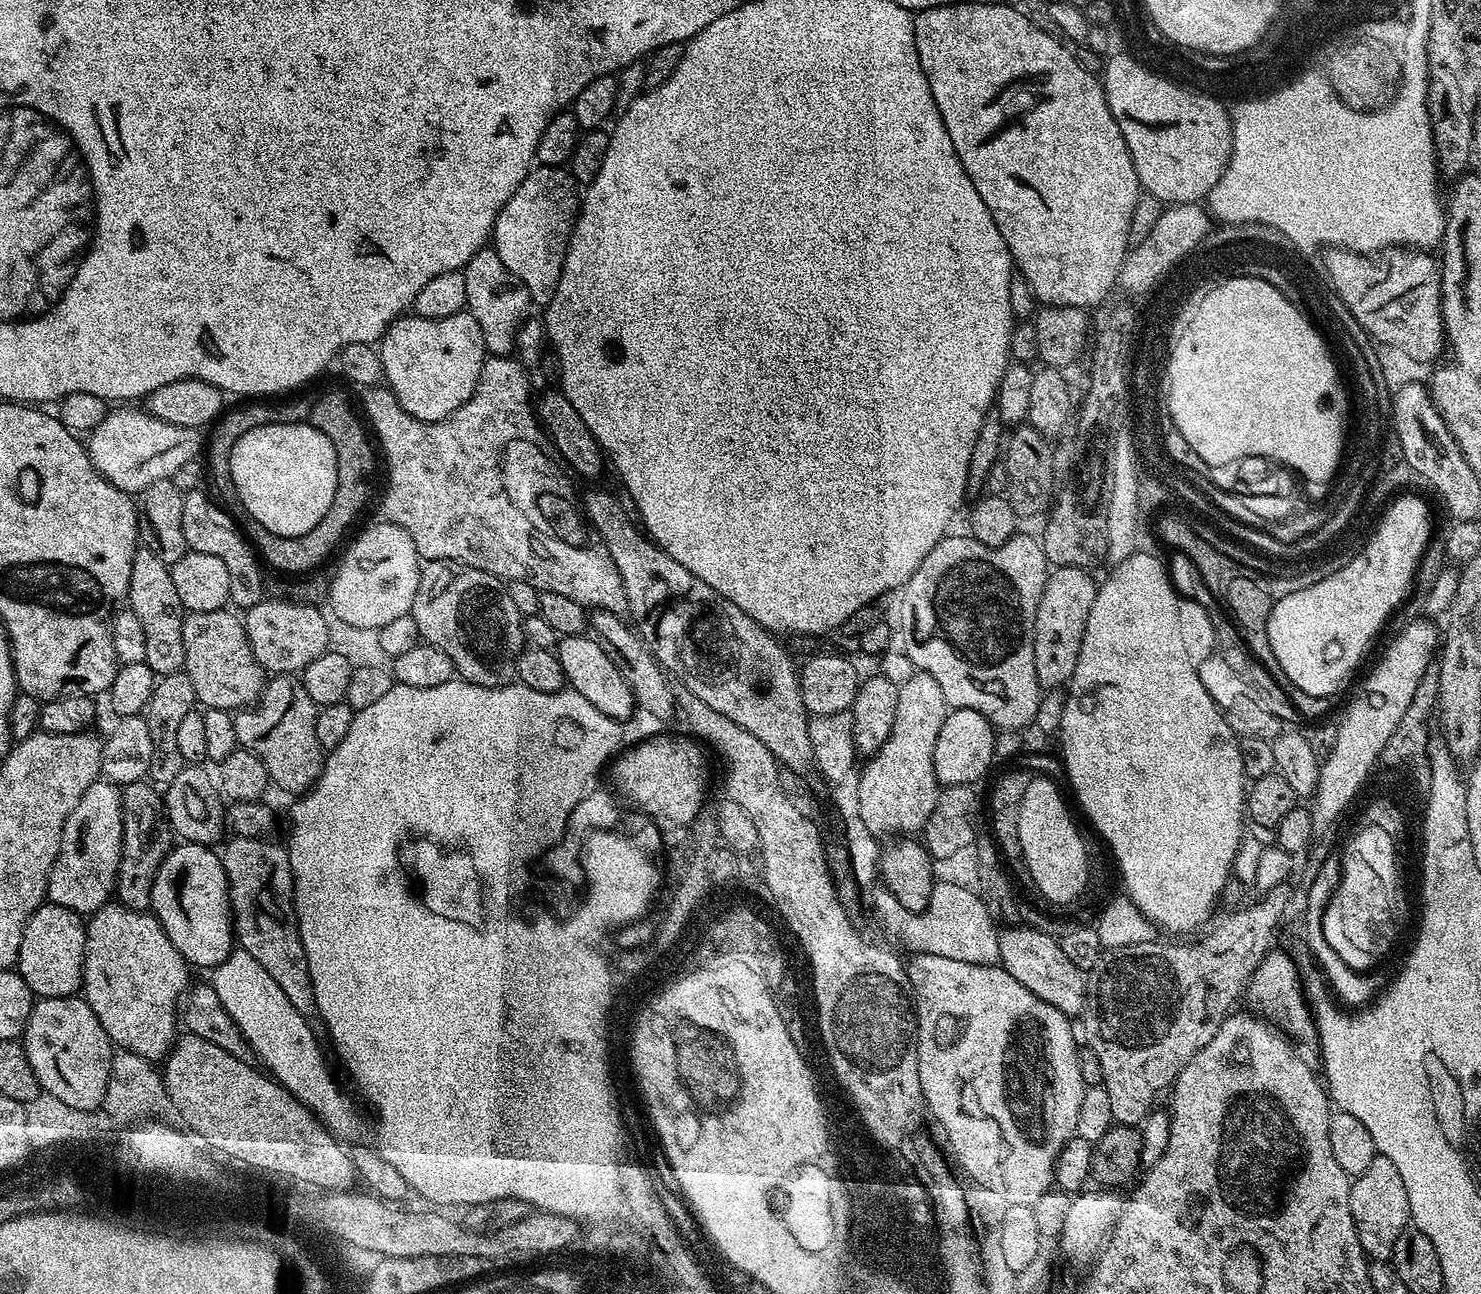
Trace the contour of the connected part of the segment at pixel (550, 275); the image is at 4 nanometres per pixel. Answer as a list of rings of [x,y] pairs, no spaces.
[[[544,165],[533,167],[495,220],[492,247],[502,260],[502,264],[518,278],[521,284],[526,286],[529,299],[535,305],[540,304],[539,307],[542,308],[547,307],[550,298],[554,296],[558,278],[561,276],[561,266],[542,266],[542,260],[544,264],[546,260],[558,260],[560,252],[565,252],[568,248],[569,238],[579,211],[580,194],[576,191],[578,191],[578,186],[565,167],[556,168]]]

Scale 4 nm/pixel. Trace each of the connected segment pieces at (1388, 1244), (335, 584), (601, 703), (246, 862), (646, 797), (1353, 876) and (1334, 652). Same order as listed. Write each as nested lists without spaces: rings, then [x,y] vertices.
[[[1377,1154],[1370,1167],[1351,1181],[1350,1214],[1354,1218],[1354,1226],[1358,1230],[1358,1242],[1365,1256],[1372,1260],[1391,1261],[1394,1242],[1398,1242],[1398,1234],[1409,1227],[1410,1198],[1406,1198],[1406,1186],[1394,1167],[1390,1158]]]
[[[379,522],[372,524],[348,549],[336,572],[331,573],[332,589],[328,595],[331,615],[350,626],[379,630],[393,618],[409,615],[418,590],[422,561],[410,534],[402,526]]]
[[[588,634],[579,636],[561,636],[554,648],[558,662],[564,671],[564,678],[567,687],[571,691],[582,694],[590,706],[598,706],[602,714],[606,714],[610,719],[617,722],[624,722],[631,712],[636,708],[636,700],[632,696],[630,686],[626,678],[614,666],[614,662],[609,658],[608,652],[600,645],[600,641]]]
[[[232,836],[229,844],[222,848],[222,859],[224,861],[224,869],[226,870],[226,878],[228,879],[228,902],[232,905],[232,926],[234,929],[235,939],[238,941],[239,947],[243,951],[250,954],[250,958],[254,958],[254,962],[258,962],[258,966],[262,966],[262,970],[266,970],[266,974],[270,974],[270,978],[274,978],[274,982],[278,982],[282,994],[286,994],[286,998],[290,998],[290,1006],[294,1006],[294,1010],[298,1010],[306,1018],[312,1018],[317,1015],[316,999],[314,998],[314,986],[310,978],[310,970],[308,969],[308,959],[306,958],[306,950],[302,946],[302,938],[300,937],[300,927],[296,921],[296,906],[294,903],[294,889],[292,887],[292,867],[290,866],[290,857],[288,857],[287,847],[283,843],[275,844],[275,839],[261,838],[242,838],[241,836]]]
[[[685,734],[685,736],[652,736],[649,740],[634,745],[633,748],[627,748],[625,747],[610,764],[612,780],[616,783],[615,791],[628,804],[630,802],[634,807],[641,808],[653,821],[659,816],[676,823],[688,820],[688,817],[696,812],[696,808],[699,808],[701,792],[705,792],[710,786],[710,780],[708,780],[709,753],[705,745],[699,739]]]
[[[1360,860],[1341,862],[1341,881],[1334,890],[1322,918],[1322,930],[1331,949],[1354,971],[1366,972],[1385,959],[1384,950],[1392,937],[1384,914],[1384,890],[1374,872]]]
[[[1397,495],[1387,505],[1389,508],[1381,514],[1368,545],[1361,547],[1352,561],[1348,561],[1342,569],[1324,578],[1322,582],[1286,594],[1286,598],[1274,606],[1268,619],[1268,645],[1270,650],[1274,650],[1274,658],[1278,658],[1278,666],[1282,666],[1286,678],[1290,678],[1298,690],[1315,696],[1335,697],[1335,692],[1340,692],[1347,686],[1348,679],[1363,662],[1372,639],[1379,634],[1388,615],[1407,598],[1408,591],[1412,588],[1412,579],[1416,576],[1416,567],[1420,564],[1420,555],[1432,532],[1432,520],[1428,517],[1426,501],[1419,500],[1416,496],[1402,495]]]

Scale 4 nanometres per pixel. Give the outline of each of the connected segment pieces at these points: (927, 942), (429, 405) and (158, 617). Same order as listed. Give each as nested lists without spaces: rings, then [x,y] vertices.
[[[944,880],[933,883],[932,893],[928,896],[928,905],[921,912],[912,912],[887,887],[880,886],[880,889],[872,896],[872,904],[876,907],[876,912],[880,915],[880,920],[884,923],[884,928],[901,944],[904,948],[909,948],[909,953],[915,954],[938,954],[942,958],[954,958],[962,962],[971,964],[1000,964],[1000,951],[998,942],[1000,932],[997,921],[990,914],[990,910],[982,902],[979,891],[967,888],[964,884],[955,884],[952,880]]]
[[[467,310],[444,318],[405,314],[384,331],[384,337],[378,342],[378,351],[384,367],[384,380],[387,387],[391,388],[394,398],[398,398],[402,410],[431,424],[445,420],[450,414],[454,414],[454,410],[458,410],[458,406],[462,406],[472,397],[486,359],[482,330],[478,330],[478,322],[474,322]]]
[[[143,546],[137,547],[134,554],[134,566],[130,570],[130,586],[126,604],[134,610],[134,614],[138,614],[146,633],[144,663],[150,666],[150,670],[156,673],[157,677],[181,671],[186,658],[186,647],[182,640],[186,610],[182,606],[182,598],[178,598],[178,590],[174,586],[170,565],[162,558],[158,558],[156,552]]]

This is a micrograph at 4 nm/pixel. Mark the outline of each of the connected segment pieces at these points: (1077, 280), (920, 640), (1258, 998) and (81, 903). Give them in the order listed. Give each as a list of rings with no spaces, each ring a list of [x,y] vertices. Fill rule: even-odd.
[[[945,2],[942,6],[921,8],[914,16],[914,42],[918,46],[918,58],[922,62],[926,82],[930,82],[930,94],[934,94],[938,114],[942,114],[946,134],[950,134],[950,142],[954,142],[954,150],[966,174],[970,174],[970,182],[974,182],[974,190],[982,194],[986,210],[990,210],[994,222],[998,222],[998,231],[1002,238],[1006,238],[1006,246],[1012,255],[1015,271],[1025,276],[1030,290],[1041,305],[1078,307],[1085,310],[1102,305],[1111,294],[1115,279],[1118,278],[1126,254],[1126,230],[1130,230],[1134,206],[1142,195],[1140,179],[1134,170],[1126,138],[1122,138],[1122,130],[1118,130],[1114,114],[1110,114],[1103,83],[1094,74],[1086,74],[1086,70],[1082,70],[1071,47],[1068,47],[1071,50],[1063,48],[1057,37],[1043,33],[1034,26],[1027,11],[1019,12],[1008,4]]]
[[[970,534],[952,535],[945,535],[944,539],[939,540],[934,546],[934,550],[930,550],[930,554],[926,554],[926,558],[922,558],[922,566],[918,566],[918,570],[914,570],[914,574],[902,589],[904,597],[901,598],[900,607],[898,607],[899,627],[902,631],[904,630],[902,651],[909,656],[910,662],[913,663],[916,670],[930,674],[930,678],[934,678],[934,682],[938,682],[938,686],[942,686],[942,694],[946,698],[949,709],[978,710],[978,714],[985,716],[996,730],[1001,728],[1024,730],[1024,727],[1034,725],[1042,695],[1038,674],[1034,670],[1034,618],[1038,614],[1038,602],[1042,598],[1042,590],[1046,586],[1050,571],[1049,562],[1044,556],[1043,543],[1037,537],[1035,540],[1032,536],[1017,534],[1010,537],[1002,546],[991,548],[982,546],[982,542],[978,542]]]
[[[1273,950],[1267,952],[1264,961],[1254,970],[1246,989],[1247,1007],[1255,1015],[1276,1025],[1285,1036],[1293,1041],[1312,1040],[1316,1035],[1316,1022],[1312,1018],[1312,1010],[1304,997],[1304,987],[1300,981],[1300,972],[1296,968],[1295,959],[1284,952]]]
[[[98,778],[92,783],[90,790],[82,794],[70,818],[66,818],[60,853],[56,856],[48,879],[47,899],[51,903],[66,906],[66,910],[74,910],[81,914],[97,912],[102,905],[109,903],[116,887],[116,875],[120,869],[120,855],[122,854],[122,798],[120,793],[121,789],[117,785]]]

